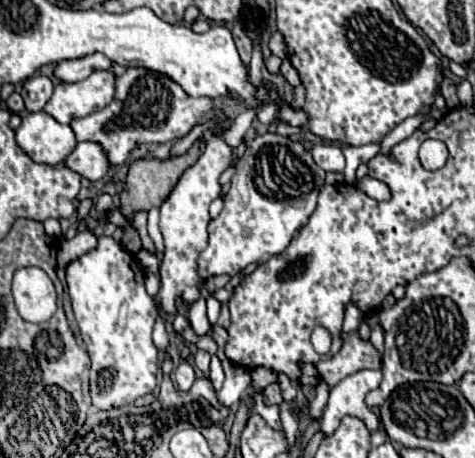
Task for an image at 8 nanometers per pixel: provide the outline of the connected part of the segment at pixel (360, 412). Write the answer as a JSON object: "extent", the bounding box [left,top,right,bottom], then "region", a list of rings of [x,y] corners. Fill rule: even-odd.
{"extent":[319,370,381,436],"region":[[[359,370],[347,378],[343,378],[337,386],[333,386],[325,412],[321,416],[319,432],[323,432],[325,436],[331,436],[331,432],[335,432],[335,428],[339,428],[341,418],[347,414],[363,420],[371,432],[379,430],[381,428],[379,418],[365,404],[367,392],[379,387],[377,380],[381,380],[381,370]]]}

